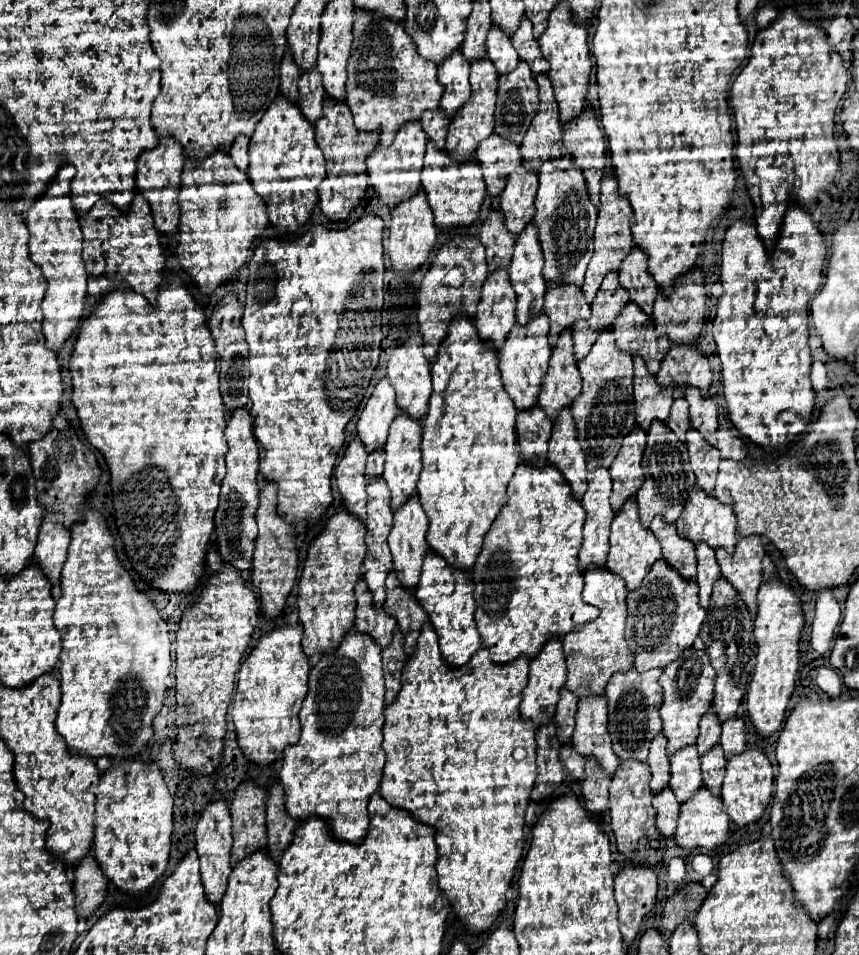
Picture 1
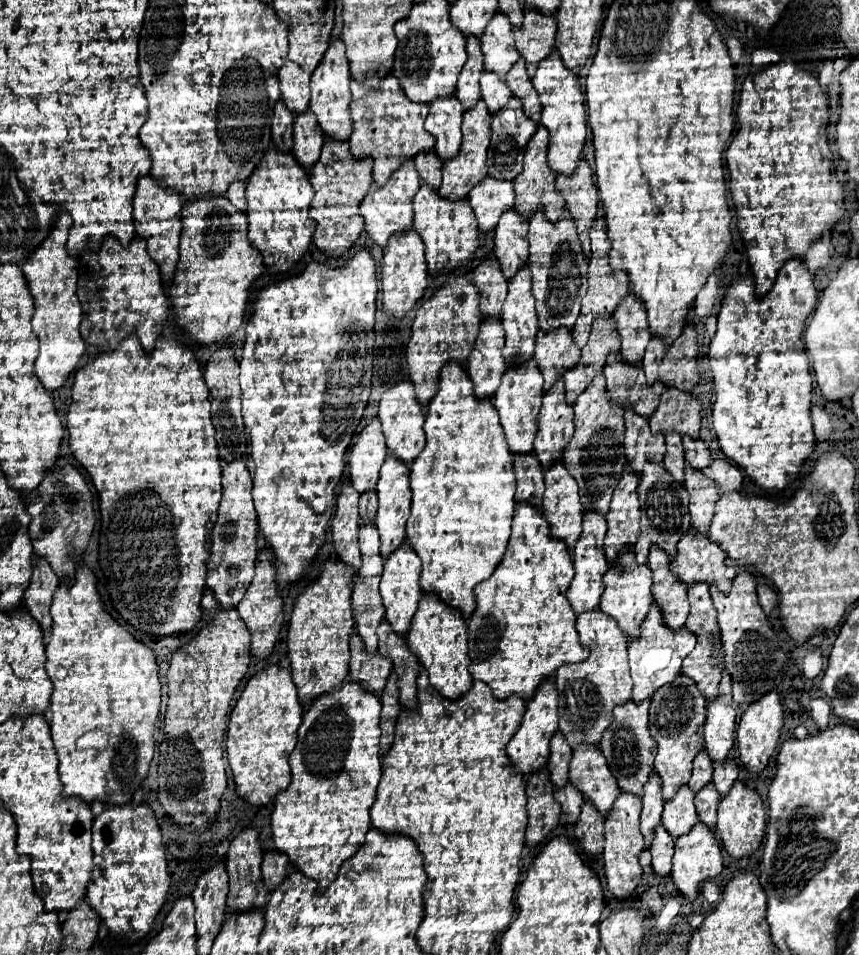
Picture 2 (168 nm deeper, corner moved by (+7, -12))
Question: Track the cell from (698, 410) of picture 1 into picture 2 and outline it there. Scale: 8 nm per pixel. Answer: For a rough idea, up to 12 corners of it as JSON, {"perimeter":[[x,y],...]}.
{"perimeter":[[683,436],[685,460],[701,470],[711,464],[705,440]]}

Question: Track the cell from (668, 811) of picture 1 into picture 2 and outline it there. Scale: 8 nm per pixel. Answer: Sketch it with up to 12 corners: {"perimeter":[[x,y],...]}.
{"perimeter":[[659,824],[653,834],[651,854],[657,874],[671,872],[675,840]]}

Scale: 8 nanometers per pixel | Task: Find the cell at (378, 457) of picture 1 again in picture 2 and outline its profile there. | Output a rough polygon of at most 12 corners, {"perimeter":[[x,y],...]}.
{"perimeter":[[375,490],[361,494],[359,524],[371,522],[377,512]]}

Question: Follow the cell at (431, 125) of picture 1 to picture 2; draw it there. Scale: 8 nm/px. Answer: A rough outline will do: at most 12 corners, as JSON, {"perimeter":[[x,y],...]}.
{"perimeter":[[417,154],[413,160],[421,180],[437,190],[441,158]]}

